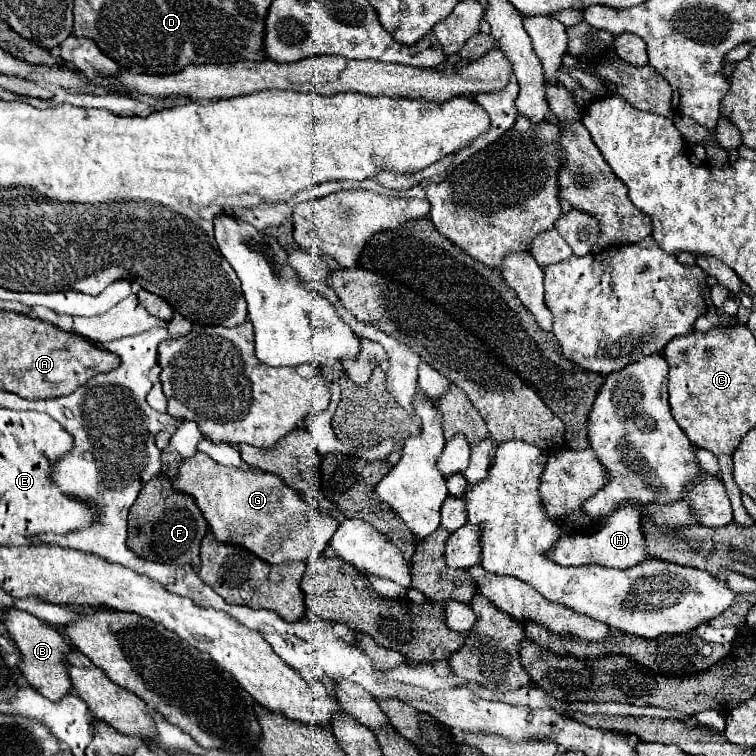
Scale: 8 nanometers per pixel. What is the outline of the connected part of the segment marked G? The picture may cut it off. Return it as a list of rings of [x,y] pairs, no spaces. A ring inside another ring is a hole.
[[[196,452],[192,458],[186,458],[178,464],[178,474],[174,476],[172,484],[174,484],[174,490],[194,498],[216,542],[238,544],[250,550],[260,560],[266,560],[268,564],[308,560],[310,556],[320,556],[338,528],[336,518],[326,516],[318,508],[310,506],[310,502],[302,500],[302,496],[298,496],[298,492],[294,492],[292,488],[286,488],[274,474],[238,470],[234,466],[220,466],[202,452]]]

